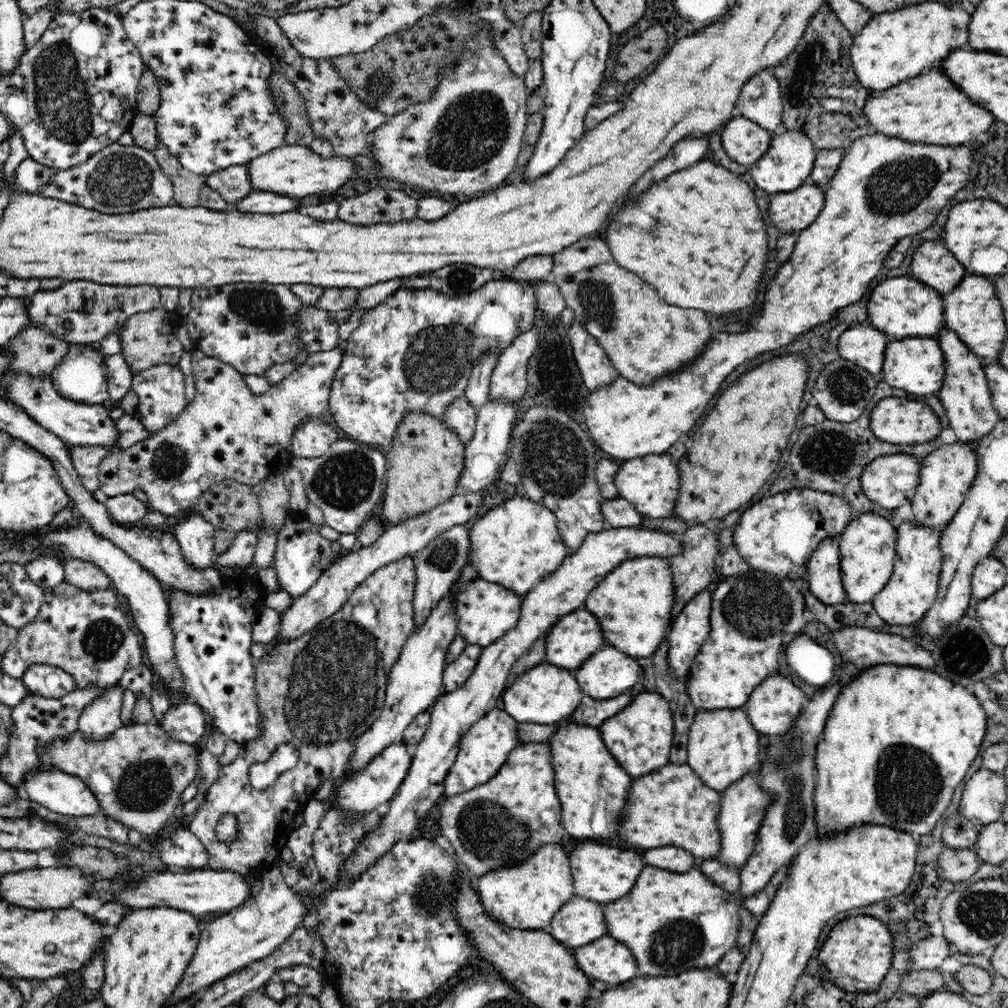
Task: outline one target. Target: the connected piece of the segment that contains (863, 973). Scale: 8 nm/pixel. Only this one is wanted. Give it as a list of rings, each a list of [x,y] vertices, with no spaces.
[[[854,916],[834,926],[818,954],[818,960],[822,962],[824,976],[832,980],[834,985],[846,993],[862,993],[868,998],[880,988],[892,966],[893,956],[890,930],[872,916]]]

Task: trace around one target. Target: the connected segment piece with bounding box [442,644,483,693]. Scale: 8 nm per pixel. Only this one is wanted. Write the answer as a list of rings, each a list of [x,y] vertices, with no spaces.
[[[466,644],[464,650],[450,664],[447,664],[442,678],[445,692],[449,693],[460,688],[460,685],[468,680],[472,671],[476,669],[482,650],[483,647],[480,645]]]

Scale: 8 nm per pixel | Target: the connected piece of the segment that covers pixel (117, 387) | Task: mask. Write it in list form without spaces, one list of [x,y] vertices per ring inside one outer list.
[[[122,352],[104,356],[104,362],[107,368],[109,405],[113,406],[130,392],[134,375]]]

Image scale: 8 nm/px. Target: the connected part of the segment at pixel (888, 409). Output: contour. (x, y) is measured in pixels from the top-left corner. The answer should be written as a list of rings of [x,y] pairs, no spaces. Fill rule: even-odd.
[[[889,397],[880,400],[870,417],[872,434],[890,444],[926,444],[939,438],[942,432],[940,419],[924,401]]]

